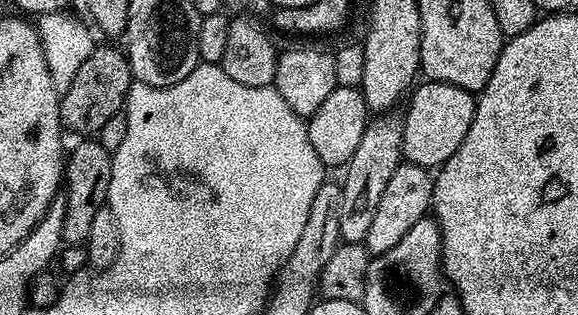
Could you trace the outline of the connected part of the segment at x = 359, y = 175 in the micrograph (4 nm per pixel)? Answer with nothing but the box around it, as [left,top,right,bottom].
[338,114,403,244]

